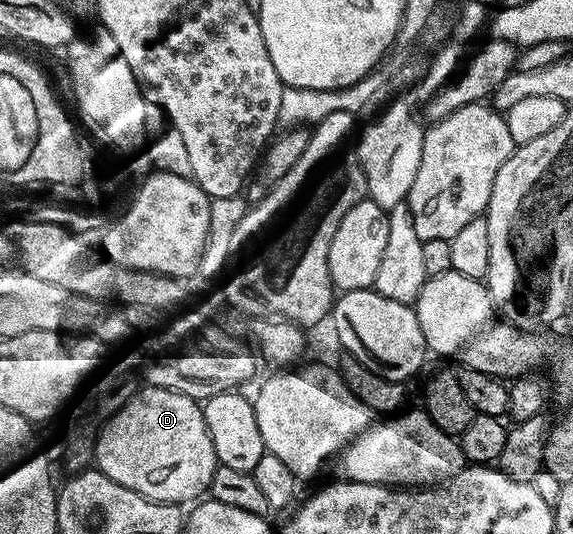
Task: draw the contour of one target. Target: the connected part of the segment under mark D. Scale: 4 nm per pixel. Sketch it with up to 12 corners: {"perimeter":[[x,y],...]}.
{"perimeter":[[145,386],[96,441],[96,467],[188,505],[219,467],[205,409]]}

